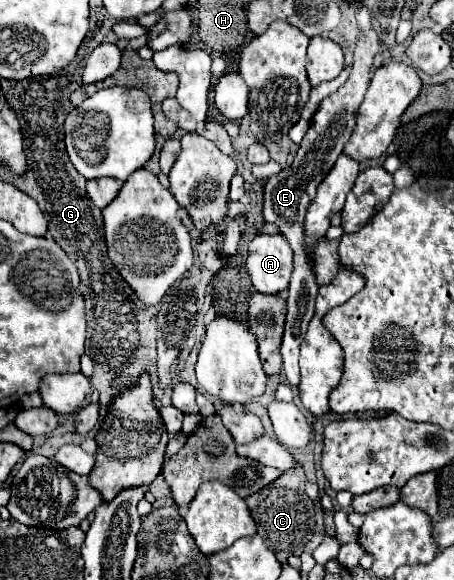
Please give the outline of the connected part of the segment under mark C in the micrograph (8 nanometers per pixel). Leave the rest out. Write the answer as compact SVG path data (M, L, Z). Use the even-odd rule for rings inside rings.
M297 467L295 471L283 473L273 485L267 485L259 495L249 495L247 499L251 517L257 523L257 531L265 537L265 543L269 549L273 549L275 557L285 563L289 555L301 555L309 539L313 537L315 527L315 513L313 503L305 495L305 473L303 467Z

